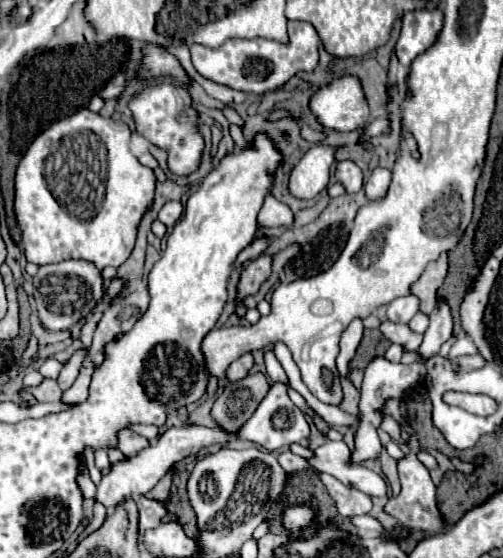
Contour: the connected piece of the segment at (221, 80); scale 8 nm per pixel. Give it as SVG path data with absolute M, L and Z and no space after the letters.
M289 21L289 43L277 43L269 39L229 39L219 49L207 49L201 45L191 47L195 69L213 83L231 87L243 93L261 95L265 91L279 89L299 71L313 71L319 63L319 35L311 23Z

